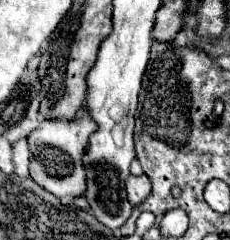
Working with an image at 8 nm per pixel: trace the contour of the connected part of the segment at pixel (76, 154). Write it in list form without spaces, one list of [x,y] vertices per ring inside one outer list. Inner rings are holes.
[[[80,110],[74,120],[44,120],[36,130],[26,136],[32,152],[28,168],[30,178],[38,186],[60,198],[64,206],[72,206],[74,198],[86,194],[86,172],[82,166],[82,156],[88,150],[88,138],[96,132],[96,128],[98,124],[90,118],[90,114],[86,110]]]

